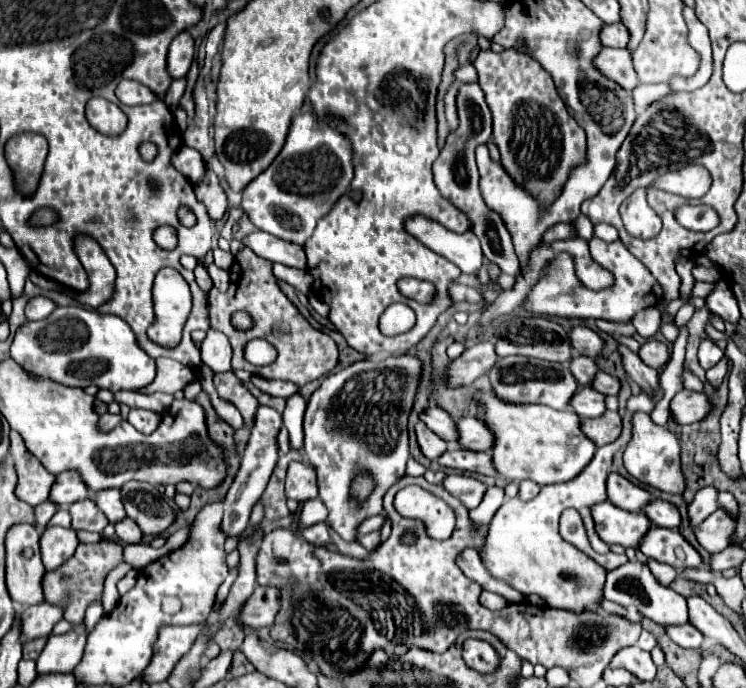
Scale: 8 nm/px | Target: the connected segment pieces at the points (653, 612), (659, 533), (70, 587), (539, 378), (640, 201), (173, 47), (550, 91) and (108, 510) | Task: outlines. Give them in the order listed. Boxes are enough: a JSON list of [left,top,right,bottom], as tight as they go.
[[604,561,688,627],[638,527,702,569],[42,539,122,625],[488,357,578,409],[622,188,662,239],[166,31,194,79],[474,49,586,203],[92,489,126,523]]

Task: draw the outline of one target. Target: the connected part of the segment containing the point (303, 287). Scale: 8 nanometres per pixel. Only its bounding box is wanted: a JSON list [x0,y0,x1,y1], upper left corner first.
[274,263,312,295]

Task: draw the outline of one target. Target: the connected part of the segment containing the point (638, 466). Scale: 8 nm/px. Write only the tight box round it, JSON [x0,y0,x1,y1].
[624,411,684,495]

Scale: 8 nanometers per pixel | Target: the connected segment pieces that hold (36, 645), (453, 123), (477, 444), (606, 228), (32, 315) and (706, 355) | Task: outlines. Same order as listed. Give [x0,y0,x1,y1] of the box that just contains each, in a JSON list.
[[24,639,48,659],[444,82,458,130],[458,417,492,451],[596,223,618,241],[26,297,56,321],[698,339,724,369]]

